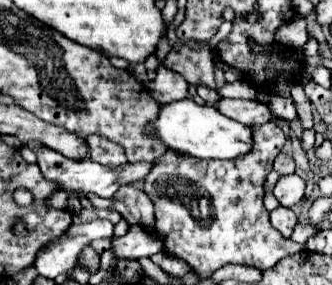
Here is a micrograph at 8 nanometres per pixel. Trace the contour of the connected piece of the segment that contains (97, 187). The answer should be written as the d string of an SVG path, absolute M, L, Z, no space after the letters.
M31 141L27 145L35 155L37 155L37 165L43 173L43 177L47 177L49 181L55 181L57 185L57 191L65 191L67 193L67 211L71 211L73 215L81 211L81 201L79 201L79 195L89 195L89 193L95 193L99 197L113 197L115 191L121 187L121 185L129 185L133 181L141 181L145 179L145 175L149 173L151 169L151 163L127 163L123 167L119 167L117 171L115 169L109 169L109 167L103 167L91 159L85 159L83 163L79 161L73 161L73 159L67 159L63 157L61 153L45 147L45 145L39 145L39 141Z

